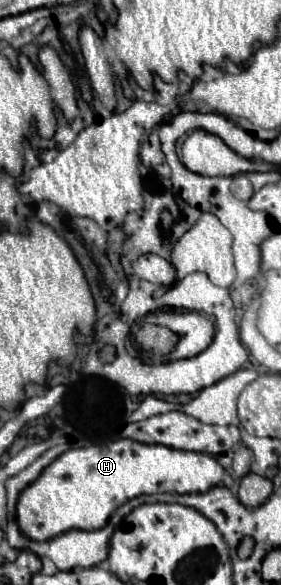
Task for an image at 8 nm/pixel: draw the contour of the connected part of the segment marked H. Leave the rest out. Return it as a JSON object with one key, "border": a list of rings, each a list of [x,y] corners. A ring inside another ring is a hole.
{"border":[[[132,439],[78,447],[62,453],[20,493],[18,527],[34,541],[46,541],[70,529],[102,529],[120,505],[138,495],[202,493],[220,483],[230,487],[232,477],[210,455],[164,445],[146,445]]]}

